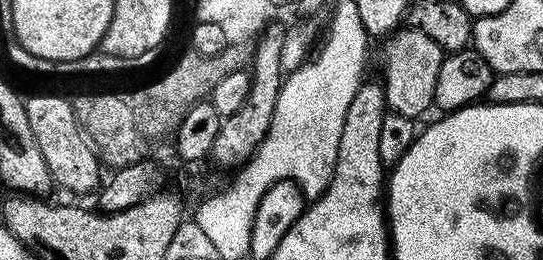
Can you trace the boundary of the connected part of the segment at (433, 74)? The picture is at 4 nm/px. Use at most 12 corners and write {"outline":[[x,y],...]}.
{"outline":[[401,27],[385,42],[385,103],[434,108],[443,50]]}

